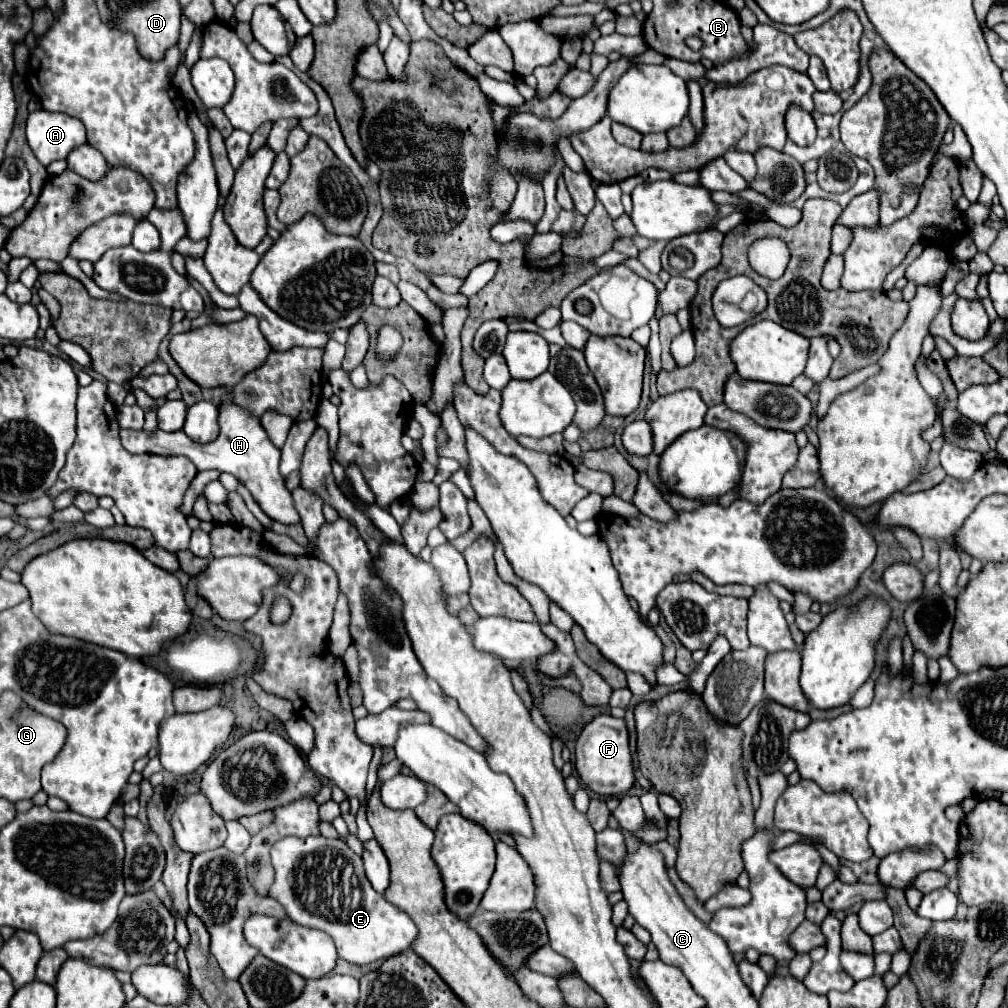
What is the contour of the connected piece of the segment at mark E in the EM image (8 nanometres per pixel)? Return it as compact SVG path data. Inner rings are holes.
M289 836L273 844L271 860L275 868L275 882L271 884L269 896L279 900L287 910L289 918L295 920L297 924L329 934L335 942L339 958L351 964L371 964L409 950L413 940L417 938L417 928L411 922L411 918L401 908L387 902L379 892L373 890L371 882L365 876L361 856L357 856L341 838L329 840L323 836L317 838Z

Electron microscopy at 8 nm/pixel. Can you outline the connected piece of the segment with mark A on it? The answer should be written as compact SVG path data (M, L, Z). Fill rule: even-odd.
M35 110L29 114L27 140L35 158L43 166L53 160L63 160L73 148L87 142L81 120L47 110Z

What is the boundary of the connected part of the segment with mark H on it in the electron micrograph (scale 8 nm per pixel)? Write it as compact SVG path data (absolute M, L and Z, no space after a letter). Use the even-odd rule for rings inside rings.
M225 392L219 404L219 436L209 444L199 444L192 441L183 430L177 432L163 432L157 430L155 434L145 434L143 430L121 430L119 432L123 448L131 454L161 454L161 456L187 456L197 470L219 470L229 472L239 482L243 482L253 498L259 502L263 512L271 516L271 520L281 524L295 524L299 522L299 514L293 506L291 492L285 488L285 480L279 474L279 448L269 440L263 424L257 416L253 416L247 408L233 402L233 394Z

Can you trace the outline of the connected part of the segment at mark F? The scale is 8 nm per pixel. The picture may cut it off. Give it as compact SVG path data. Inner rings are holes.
M601 714L585 724L575 744L575 770L591 792L599 796L623 796L633 786L633 760L625 720Z

